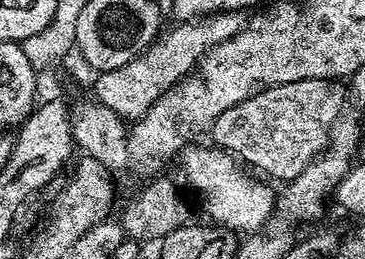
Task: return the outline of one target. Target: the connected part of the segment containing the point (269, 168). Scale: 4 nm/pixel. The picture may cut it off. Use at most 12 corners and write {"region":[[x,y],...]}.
{"region":[[342,81],[278,84],[224,111],[211,142],[285,183],[321,156]]}

